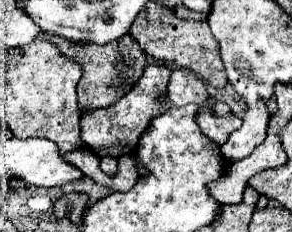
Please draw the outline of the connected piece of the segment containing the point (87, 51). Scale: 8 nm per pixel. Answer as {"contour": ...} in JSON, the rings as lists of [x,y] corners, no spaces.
{"contour":[[[42,32],[38,38],[54,42],[62,54],[66,54],[68,58],[74,58],[76,62],[82,64],[84,74],[82,74],[80,84],[78,84],[78,106],[80,106],[80,110],[112,106],[138,82],[138,78],[142,76],[144,66],[146,66],[146,54],[138,46],[138,42],[134,42],[130,32],[124,34],[122,38],[118,38],[116,42],[108,42],[106,46],[98,46],[92,42],[84,42],[82,46],[78,46],[78,42],[70,42],[68,38],[46,34],[46,32]]]}

